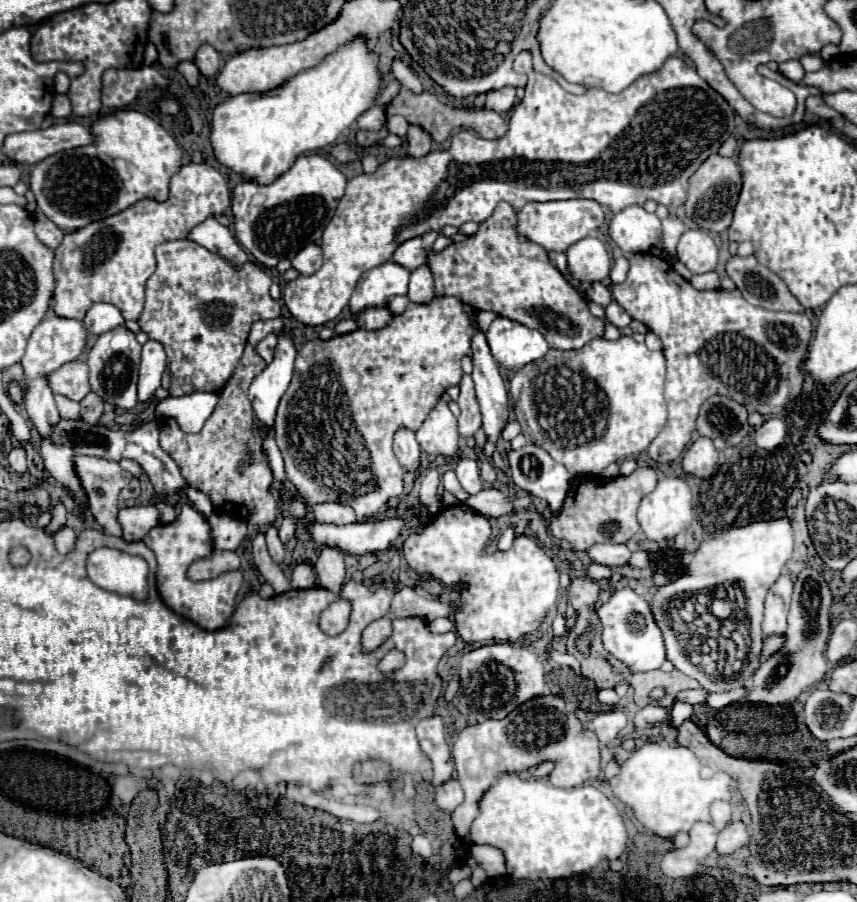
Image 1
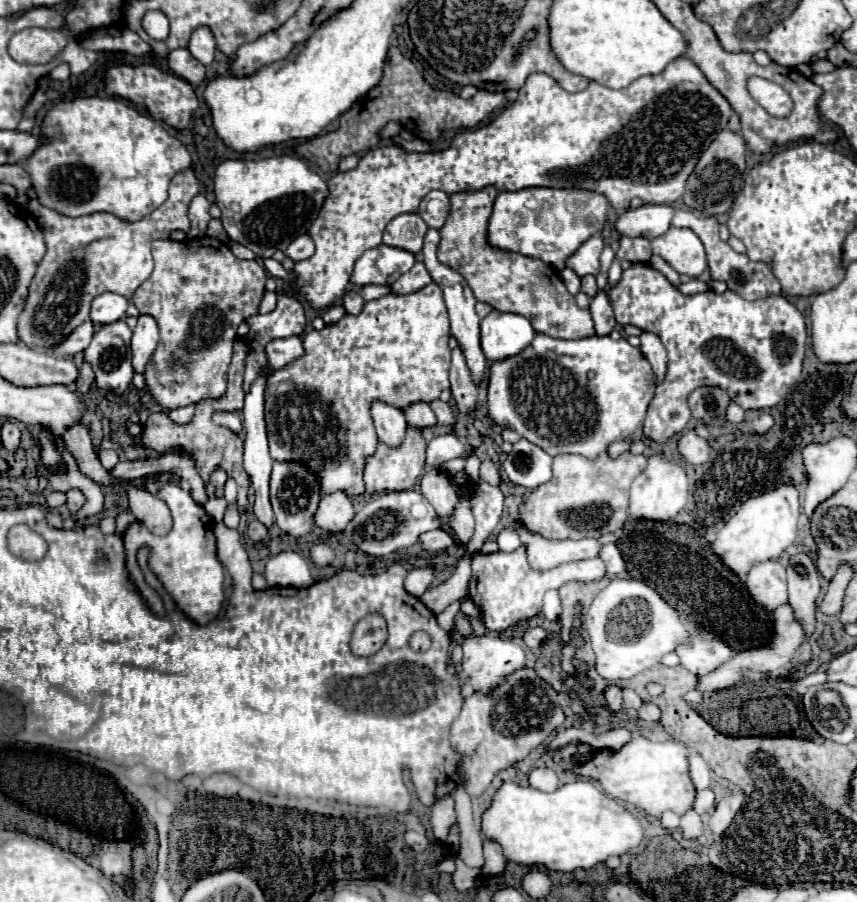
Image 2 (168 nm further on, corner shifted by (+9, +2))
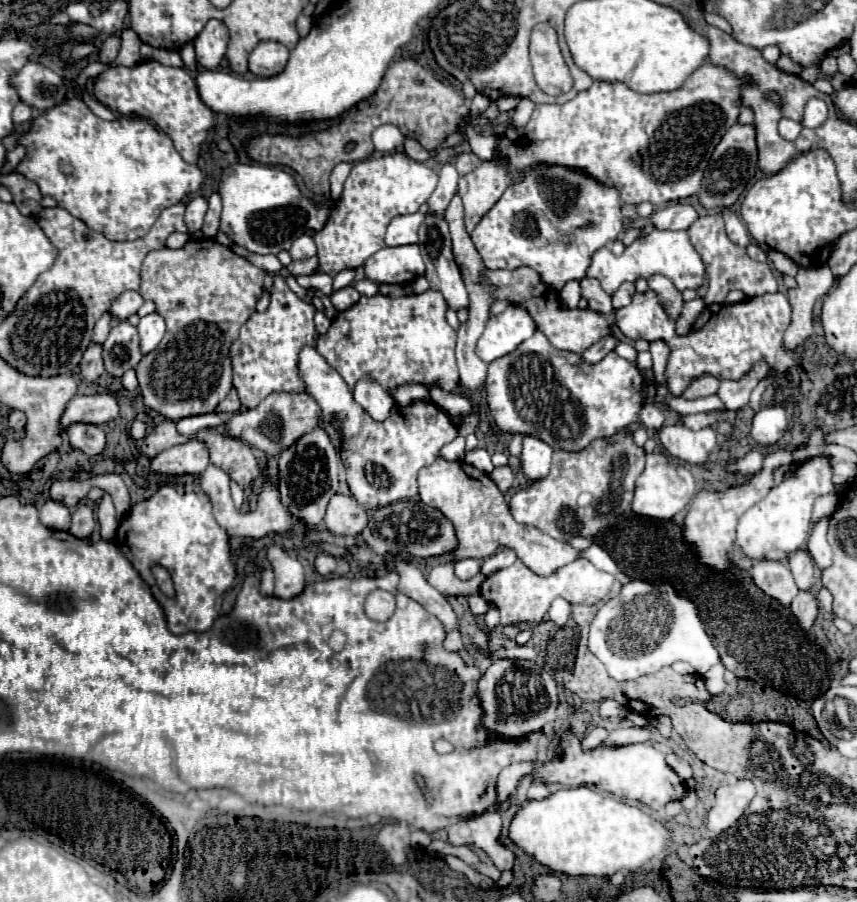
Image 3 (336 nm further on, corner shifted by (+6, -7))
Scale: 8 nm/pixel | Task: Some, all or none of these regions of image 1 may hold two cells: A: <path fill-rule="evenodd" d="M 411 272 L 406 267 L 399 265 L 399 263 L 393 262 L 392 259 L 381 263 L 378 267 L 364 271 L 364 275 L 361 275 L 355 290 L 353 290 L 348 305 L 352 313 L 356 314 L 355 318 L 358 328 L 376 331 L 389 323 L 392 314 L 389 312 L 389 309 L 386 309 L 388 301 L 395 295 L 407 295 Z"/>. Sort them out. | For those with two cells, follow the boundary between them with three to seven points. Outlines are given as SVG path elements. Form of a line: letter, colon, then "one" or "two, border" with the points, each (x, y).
A: two, border (385, 307), (370, 305), (356, 314)

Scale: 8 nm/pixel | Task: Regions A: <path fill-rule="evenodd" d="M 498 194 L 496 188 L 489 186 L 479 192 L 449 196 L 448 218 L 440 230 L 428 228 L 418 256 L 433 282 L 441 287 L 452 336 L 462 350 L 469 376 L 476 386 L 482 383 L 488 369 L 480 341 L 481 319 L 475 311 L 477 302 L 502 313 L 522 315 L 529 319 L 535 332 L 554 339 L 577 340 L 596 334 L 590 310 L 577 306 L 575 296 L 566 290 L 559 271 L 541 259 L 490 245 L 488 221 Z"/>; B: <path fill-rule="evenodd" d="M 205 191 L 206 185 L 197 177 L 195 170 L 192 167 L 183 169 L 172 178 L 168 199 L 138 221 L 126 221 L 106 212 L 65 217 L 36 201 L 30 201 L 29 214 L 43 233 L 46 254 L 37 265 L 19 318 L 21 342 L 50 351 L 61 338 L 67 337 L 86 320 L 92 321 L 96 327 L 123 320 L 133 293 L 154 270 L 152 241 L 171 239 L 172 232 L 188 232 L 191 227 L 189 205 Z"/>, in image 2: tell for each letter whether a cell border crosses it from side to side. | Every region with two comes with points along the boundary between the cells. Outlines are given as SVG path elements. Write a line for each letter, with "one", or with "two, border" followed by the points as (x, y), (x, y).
A: two, border (439, 230), (440, 239), (436, 250), (436, 257), (455, 270), (465, 280), (477, 301)
B: two, border (129, 301), (117, 292), (102, 292), (90, 303), (89, 319)

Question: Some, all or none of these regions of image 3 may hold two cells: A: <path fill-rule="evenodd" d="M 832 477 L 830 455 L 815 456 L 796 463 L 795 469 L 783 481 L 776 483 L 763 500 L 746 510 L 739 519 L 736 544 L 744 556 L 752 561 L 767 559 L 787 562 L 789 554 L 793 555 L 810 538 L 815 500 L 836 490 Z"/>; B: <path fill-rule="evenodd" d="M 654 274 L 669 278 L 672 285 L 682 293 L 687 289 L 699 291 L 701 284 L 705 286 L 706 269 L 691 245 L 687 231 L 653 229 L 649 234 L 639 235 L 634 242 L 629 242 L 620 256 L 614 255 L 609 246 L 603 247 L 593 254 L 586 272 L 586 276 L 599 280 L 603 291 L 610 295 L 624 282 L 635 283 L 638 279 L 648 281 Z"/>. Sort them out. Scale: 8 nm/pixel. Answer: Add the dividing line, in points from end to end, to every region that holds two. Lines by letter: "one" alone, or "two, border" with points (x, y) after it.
A: one
B: one

